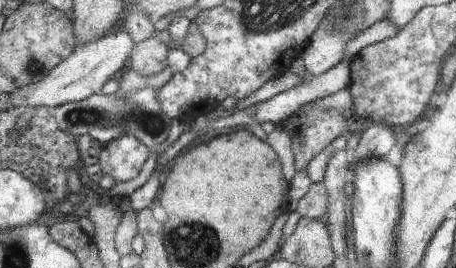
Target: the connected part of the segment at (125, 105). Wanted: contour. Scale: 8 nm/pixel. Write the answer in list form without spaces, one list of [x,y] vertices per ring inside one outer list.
[[[139,89],[125,99],[119,95],[92,95],[85,101],[76,101],[66,103],[51,109],[53,119],[57,127],[65,133],[68,133],[74,139],[80,135],[88,133],[97,139],[102,145],[116,140],[119,136],[129,134],[135,136],[143,145],[149,149],[155,149],[169,137],[172,119],[161,109],[159,99],[157,99],[158,89]]]

